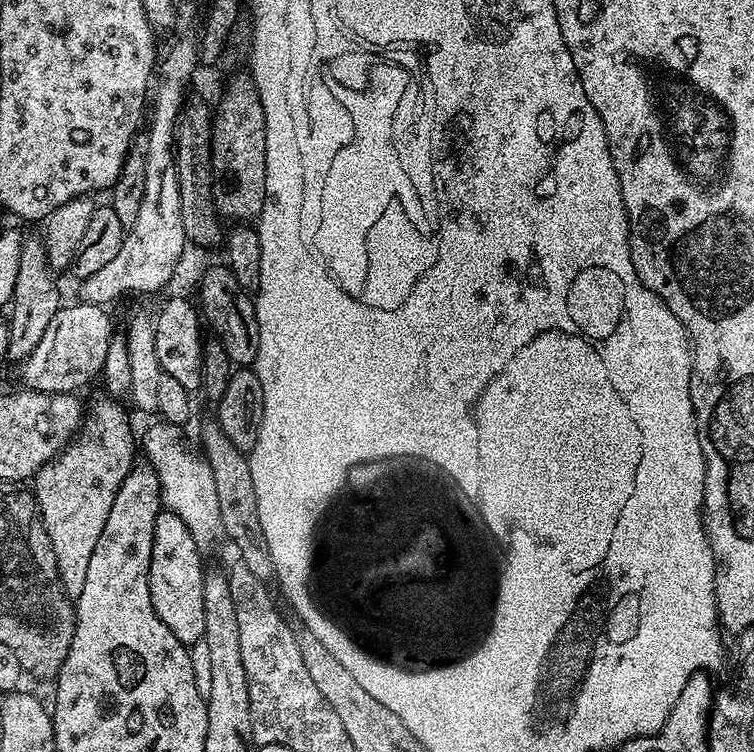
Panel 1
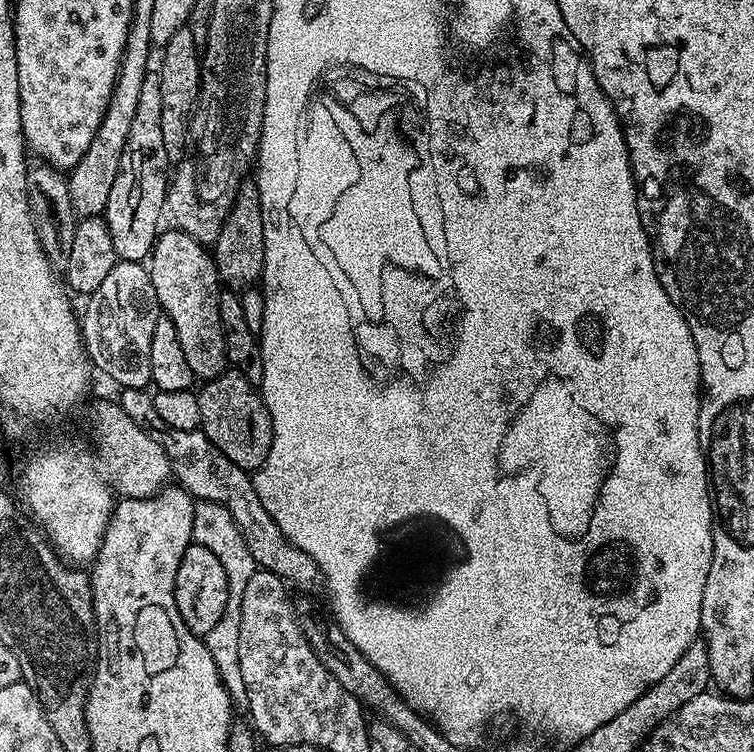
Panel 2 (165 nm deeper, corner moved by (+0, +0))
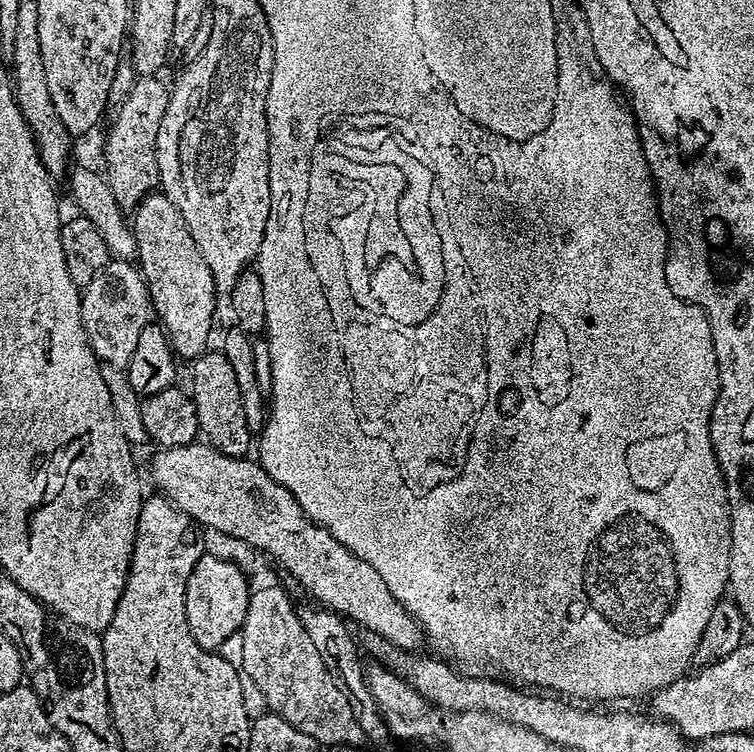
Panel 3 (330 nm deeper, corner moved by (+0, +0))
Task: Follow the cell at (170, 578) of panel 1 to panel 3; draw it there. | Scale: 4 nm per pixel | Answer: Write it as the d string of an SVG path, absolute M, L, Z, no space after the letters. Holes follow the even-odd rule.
M207 554L201 556L194 566L190 578L186 584L186 618L190 622L190 634L194 634L194 642L198 642L200 648L208 652L216 652L231 636L237 635L246 622L246 610L250 587L245 569L237 567L230 562L222 562L222 558L214 558Z

